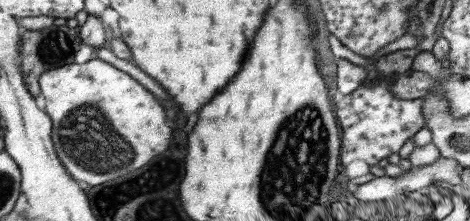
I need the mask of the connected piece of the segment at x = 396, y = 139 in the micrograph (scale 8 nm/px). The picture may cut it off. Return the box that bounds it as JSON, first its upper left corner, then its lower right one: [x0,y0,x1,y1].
[335,86,424,167]

